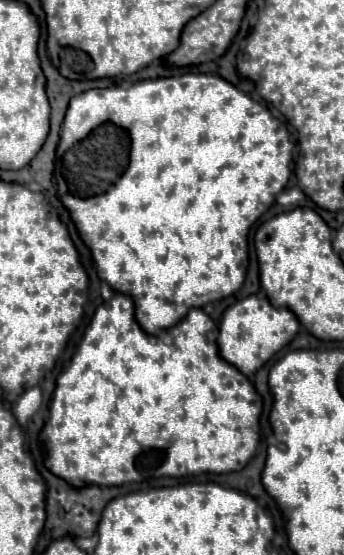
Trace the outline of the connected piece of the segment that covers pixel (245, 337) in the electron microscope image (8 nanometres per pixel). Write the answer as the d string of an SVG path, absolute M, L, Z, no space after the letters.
M248 296L234 306L230 306L220 322L220 356L234 364L242 374L252 376L260 366L264 366L284 344L288 344L298 332L300 322L296 314L288 308L276 308L266 296Z

